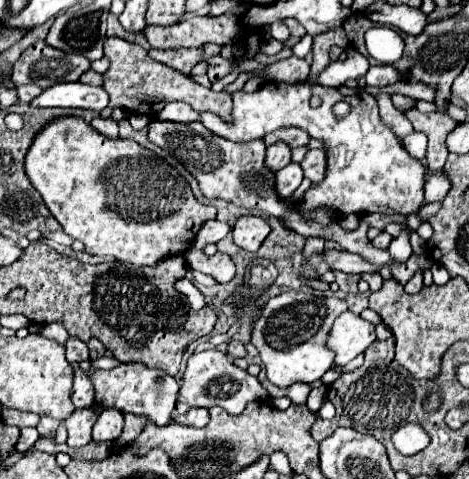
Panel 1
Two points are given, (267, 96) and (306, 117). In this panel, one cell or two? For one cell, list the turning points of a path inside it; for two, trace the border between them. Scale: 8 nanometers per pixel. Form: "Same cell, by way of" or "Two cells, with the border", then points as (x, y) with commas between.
Same cell, by way of (288, 106)

